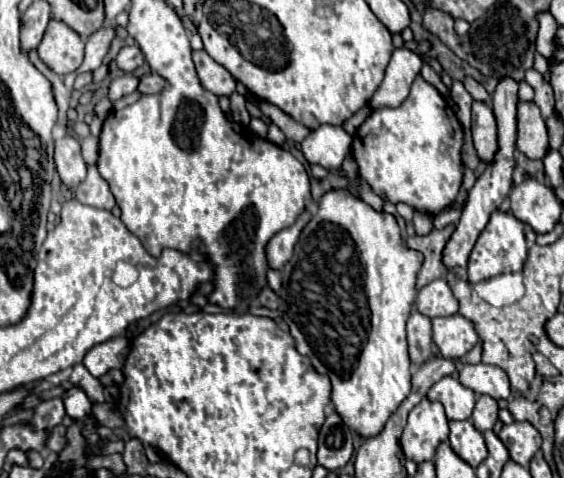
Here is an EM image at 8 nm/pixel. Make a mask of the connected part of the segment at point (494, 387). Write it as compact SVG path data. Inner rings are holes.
M463 365L459 369L459 381L477 395L489 395L493 399L509 397L509 379L505 377L505 371L495 365Z

